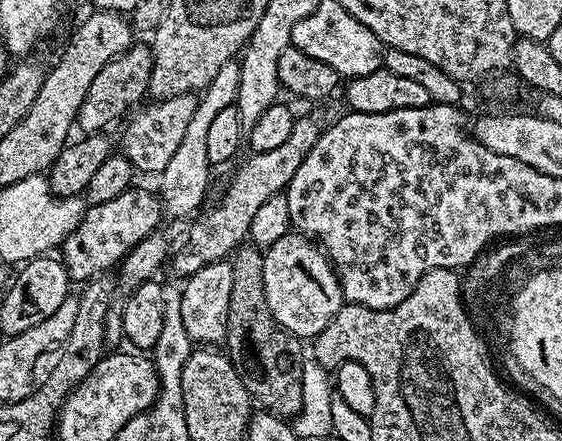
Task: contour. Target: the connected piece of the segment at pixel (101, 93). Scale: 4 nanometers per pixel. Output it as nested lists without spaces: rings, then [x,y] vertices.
[[[133,42],[132,46],[127,47],[122,54],[115,55],[100,70],[98,77],[94,77],[94,81],[82,101],[80,112],[76,115],[76,123],[79,130],[81,127],[84,130],[81,132],[84,133],[100,133],[108,129],[104,127],[110,126],[115,119],[122,118],[121,120],[123,120],[137,106],[135,103],[144,94],[146,96],[149,94],[152,85],[153,69],[154,57],[152,56],[151,46],[147,42]]]

